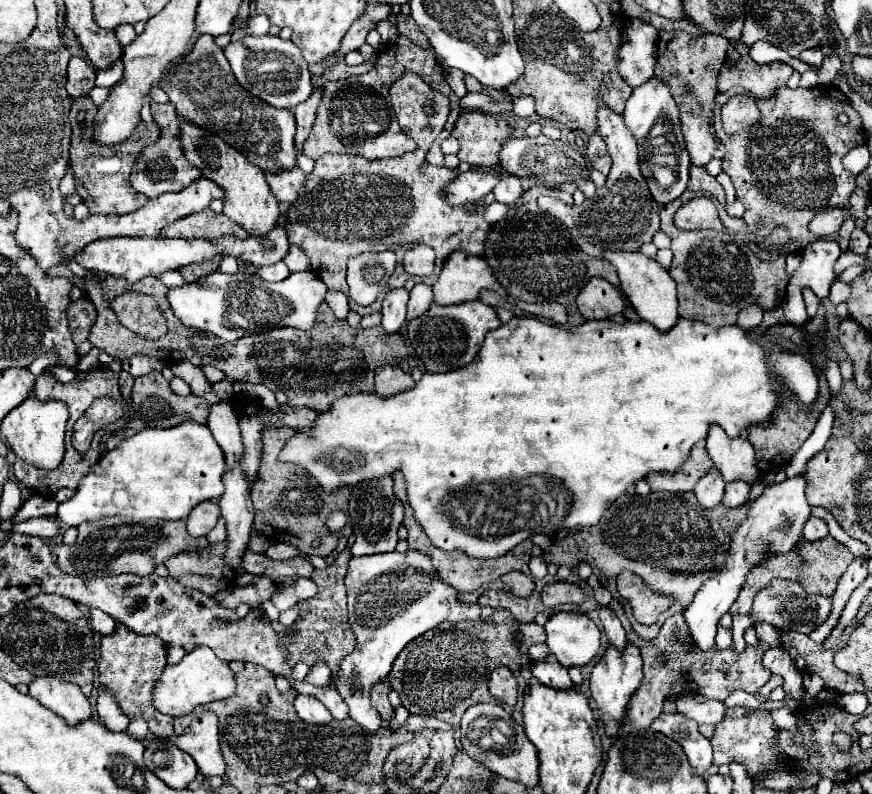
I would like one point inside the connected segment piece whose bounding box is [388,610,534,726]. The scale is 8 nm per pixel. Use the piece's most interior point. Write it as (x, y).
(445, 671)

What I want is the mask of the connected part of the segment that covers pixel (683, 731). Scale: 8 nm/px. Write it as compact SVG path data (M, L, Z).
M678 712L660 714L652 722L650 730L676 740L684 748L684 752L686 752L690 764L696 768L696 772L702 778L708 778L708 768L712 766L712 746L710 746L710 740L698 732L698 724L694 720L688 720L688 718L680 716Z

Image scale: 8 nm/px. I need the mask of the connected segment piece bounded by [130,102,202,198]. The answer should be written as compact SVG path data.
M152 102L152 116L158 122L158 126L162 128L162 136L156 144L146 146L140 156L136 158L134 166L132 166L132 174L130 174L130 184L136 192L144 194L146 198L158 198L166 192L178 192L184 186L188 186L190 182L198 180L202 176L202 172L192 166L184 152L182 152L182 142L180 142L180 124L176 120L176 112L174 106L170 102L166 104L156 104Z

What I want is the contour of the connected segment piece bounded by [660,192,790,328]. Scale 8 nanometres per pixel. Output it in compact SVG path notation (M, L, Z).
M686 192L684 196L680 196L678 200L670 202L668 206L664 206L660 210L660 218L662 218L662 232L666 232L672 240L670 250L674 252L674 260L670 266L670 276L674 278L676 286L678 286L678 312L682 318L690 318L690 320L700 320L704 324L710 324L712 328L720 328L720 326L730 326L736 322L736 314L750 304L758 304L762 310L770 310L774 306L780 306L784 300L784 292L786 292L786 284L790 280L790 276L786 274L786 256L780 256L772 262L760 260L752 250L750 252L742 252L742 248L738 248L736 244L726 242L724 238L720 238L720 232L714 230L700 230L700 232L682 232L674 226L674 214L676 210L688 202L692 198L692 192Z

